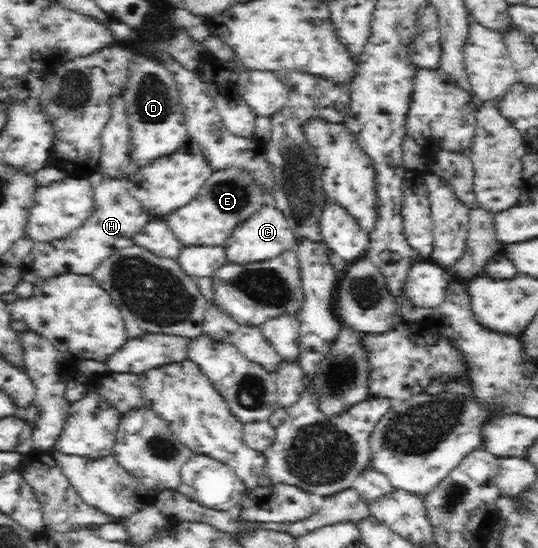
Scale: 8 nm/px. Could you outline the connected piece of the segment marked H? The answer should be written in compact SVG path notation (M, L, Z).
M100 170L87 178L93 189L94 205L84 225L72 230L65 238L56 238L43 244L34 242L30 252L23 258L20 266L23 280L35 287L58 275L91 275L107 257L132 247L135 244L134 237L153 218L149 209L130 194L125 180L110 178Z

